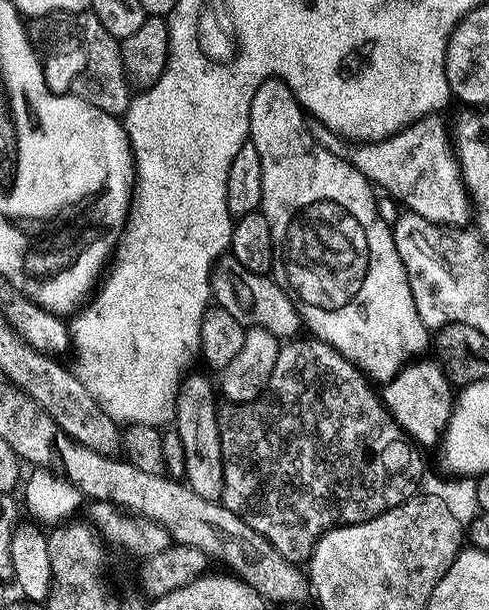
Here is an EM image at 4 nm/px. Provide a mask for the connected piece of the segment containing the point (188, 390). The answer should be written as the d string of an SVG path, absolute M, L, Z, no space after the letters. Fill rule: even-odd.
M190 373L181 379L177 393L177 416L175 429L182 440L185 453L184 481L203 500L221 502L223 492L223 456L221 455L222 423L217 423L217 398L215 386L201 374ZM213 390L214 394L213 395Z

